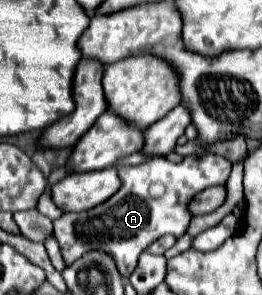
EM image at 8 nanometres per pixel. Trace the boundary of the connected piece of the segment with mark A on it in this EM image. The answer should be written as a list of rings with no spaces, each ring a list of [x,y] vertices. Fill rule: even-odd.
[[[187,155],[181,163],[171,163],[165,157],[155,157],[137,167],[119,167],[121,189],[113,197],[89,211],[63,213],[57,221],[53,221],[55,239],[61,245],[67,265],[71,265],[87,251],[103,249],[115,255],[119,273],[129,279],[131,271],[137,267],[139,255],[155,239],[163,235],[185,235],[193,217],[189,211],[189,201],[199,191],[225,183],[229,171],[231,163],[221,155]]]

